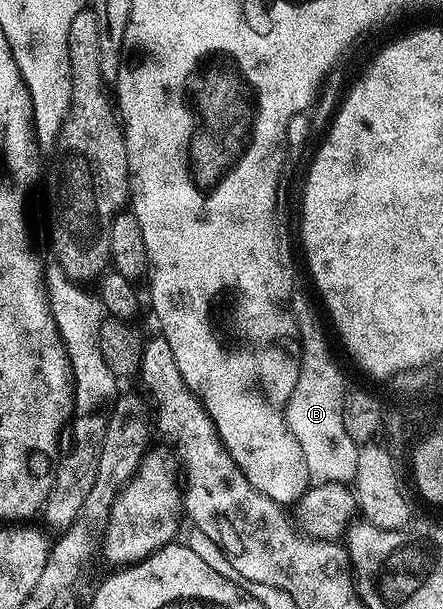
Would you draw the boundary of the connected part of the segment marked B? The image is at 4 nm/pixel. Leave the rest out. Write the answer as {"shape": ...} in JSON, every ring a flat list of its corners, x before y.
{"shape":[[300,297,292,300,291,310,297,321,301,372,285,407,289,432,293,434,295,441,299,441,299,449,303,449,303,461,307,461,309,477,314,484,352,484,356,455,355,441,351,441,351,437,347,437,346,431,343,430,343,408,347,394,345,379,329,352,330,340,319,315,309,308,307,300]]}

